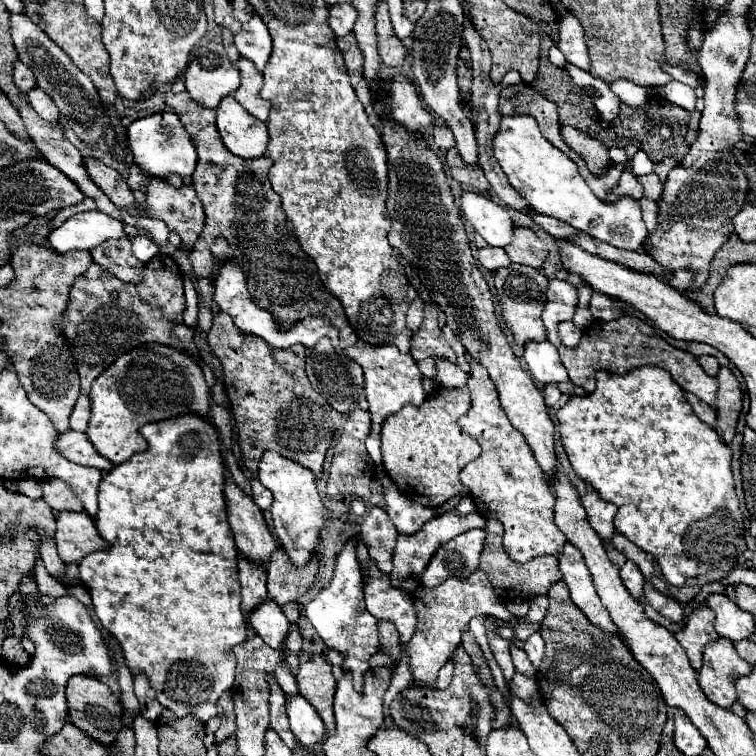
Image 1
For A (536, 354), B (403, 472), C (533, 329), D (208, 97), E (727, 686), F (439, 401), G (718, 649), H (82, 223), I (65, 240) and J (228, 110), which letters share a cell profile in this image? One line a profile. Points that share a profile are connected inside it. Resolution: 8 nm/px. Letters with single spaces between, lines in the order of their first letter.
A
B F
C
D
E G
H I
J

